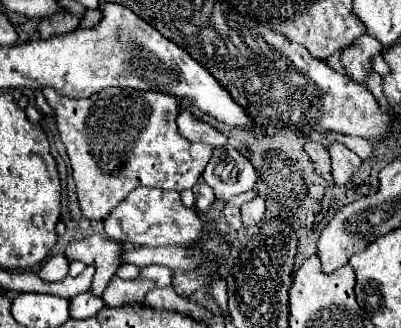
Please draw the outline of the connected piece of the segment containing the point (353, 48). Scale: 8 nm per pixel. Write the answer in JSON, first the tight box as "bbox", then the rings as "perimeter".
{"bbox":[341,34,381,84],"perimeter":[[[368,34],[353,40],[351,46],[341,50],[341,64],[349,78],[359,84],[365,84],[365,78],[373,70],[373,56],[381,54],[381,43]]]}

